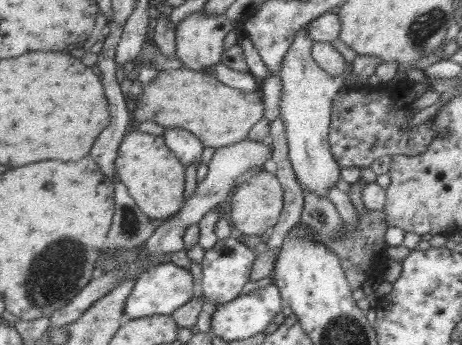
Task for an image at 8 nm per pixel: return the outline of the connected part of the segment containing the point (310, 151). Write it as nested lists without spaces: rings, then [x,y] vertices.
[[[306,23],[294,37],[289,50],[284,54],[279,78],[281,96],[279,102],[280,119],[283,120],[289,161],[301,189],[308,188],[316,195],[327,198],[329,188],[336,187],[341,176],[341,166],[334,160],[328,142],[331,124],[333,98],[337,96],[344,80],[327,74],[311,56],[315,41],[308,35],[310,23]]]

